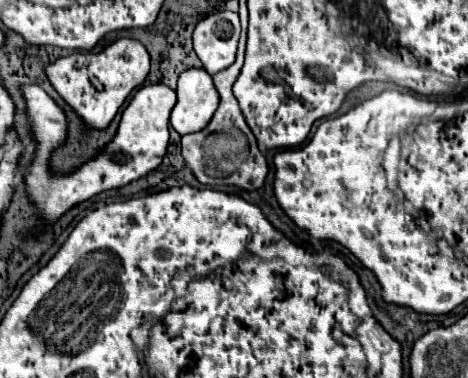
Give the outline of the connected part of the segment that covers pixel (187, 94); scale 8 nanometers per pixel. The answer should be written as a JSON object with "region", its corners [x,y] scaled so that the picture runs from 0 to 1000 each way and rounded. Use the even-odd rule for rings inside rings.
{"region":[[[402,183],[380,209],[380,267],[368,288],[363,325],[385,352],[432,347],[466,288],[466,241],[436,183]]]}

